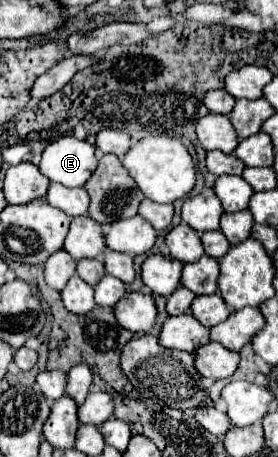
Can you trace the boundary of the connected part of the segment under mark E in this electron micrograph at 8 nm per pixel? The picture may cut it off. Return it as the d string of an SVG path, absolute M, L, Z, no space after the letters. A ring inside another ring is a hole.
M64 135L50 143L38 165L40 173L64 187L82 187L98 165L96 147L74 135Z

